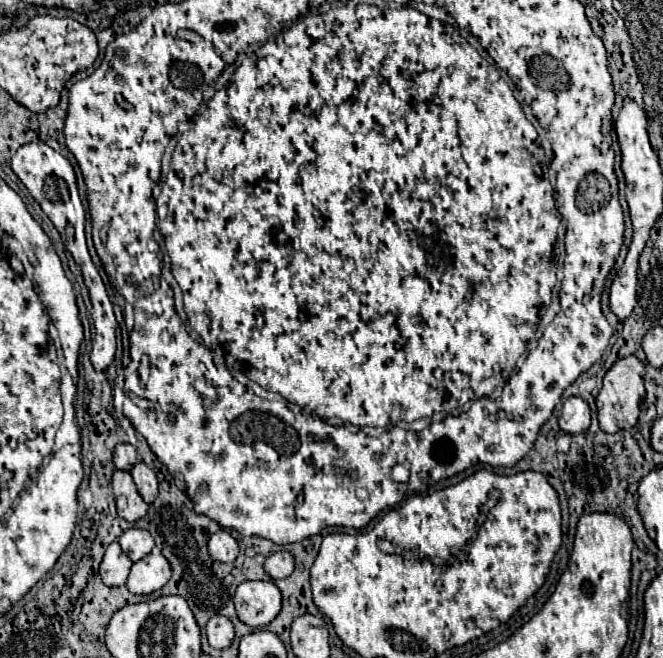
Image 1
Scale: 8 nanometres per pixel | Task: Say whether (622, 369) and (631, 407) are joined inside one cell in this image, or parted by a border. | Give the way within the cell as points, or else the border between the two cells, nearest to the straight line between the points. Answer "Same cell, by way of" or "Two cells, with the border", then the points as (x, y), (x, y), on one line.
Same cell, by way of (632, 386)

